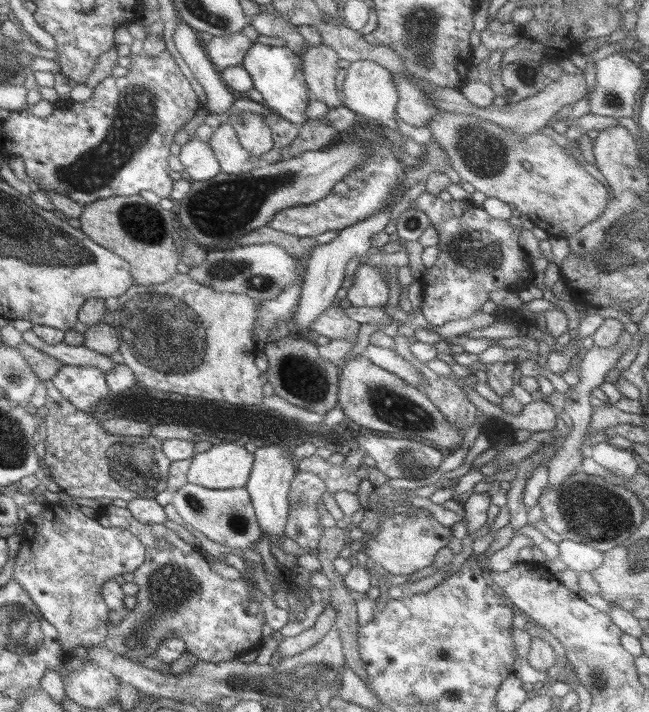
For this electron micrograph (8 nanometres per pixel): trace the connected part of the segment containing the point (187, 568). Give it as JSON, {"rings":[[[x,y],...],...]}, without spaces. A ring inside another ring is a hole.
{"rings":[[[110,504],[101,509],[96,518],[100,521],[100,526],[128,530],[142,542],[146,550],[144,562],[133,572],[134,583],[139,586],[139,591],[135,595],[137,603],[134,609],[128,610],[119,624],[112,624],[109,621],[104,645],[110,652],[137,662],[150,656],[165,638],[175,636],[184,640],[187,652],[193,654],[198,661],[217,663],[236,659],[244,652],[258,647],[262,636],[261,628],[266,619],[258,605],[251,601],[246,577],[232,580],[216,574],[207,561],[207,555],[199,548],[186,544],[164,524],[142,524],[143,522],[136,520],[127,508]],[[156,539],[164,539],[170,548],[166,550],[160,548],[156,544]],[[244,600],[248,600],[250,605],[246,605]]]}

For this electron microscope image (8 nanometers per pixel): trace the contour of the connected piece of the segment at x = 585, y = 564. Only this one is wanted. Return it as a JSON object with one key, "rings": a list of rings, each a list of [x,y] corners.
{"rings":[[[562,540],[559,543],[559,559],[576,573],[596,570],[602,563],[604,554],[598,552],[586,544],[573,542],[572,540]]]}

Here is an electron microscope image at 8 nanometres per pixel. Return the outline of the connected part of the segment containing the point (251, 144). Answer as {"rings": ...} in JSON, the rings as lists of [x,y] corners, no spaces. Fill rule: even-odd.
{"rings":[[[251,112],[232,113],[227,119],[236,131],[239,143],[252,155],[263,158],[273,147],[270,127],[262,115]]]}

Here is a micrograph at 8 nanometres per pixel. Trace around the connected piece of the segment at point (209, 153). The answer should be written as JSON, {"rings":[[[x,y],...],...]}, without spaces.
{"rings":[[[195,136],[181,146],[178,158],[184,172],[194,181],[204,182],[221,173],[218,159],[211,146]]]}

